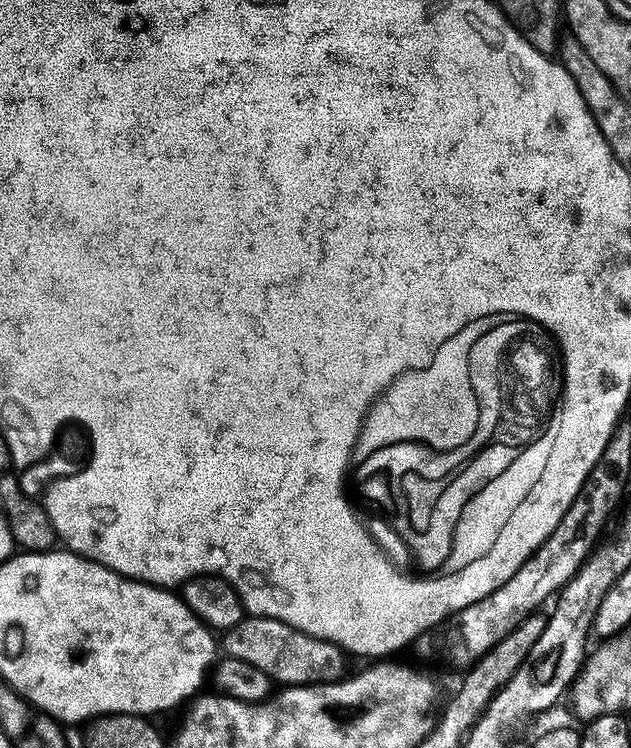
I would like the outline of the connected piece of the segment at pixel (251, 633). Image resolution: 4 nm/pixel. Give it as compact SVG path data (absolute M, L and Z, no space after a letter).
M245 615L244 620L238 622L238 626L227 629L223 636L222 648L227 655L242 662L250 662L250 666L262 670L262 674L266 674L280 686L332 684L346 672L346 656L337 644L314 638L281 620Z

